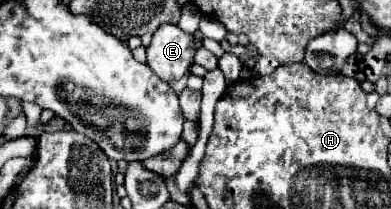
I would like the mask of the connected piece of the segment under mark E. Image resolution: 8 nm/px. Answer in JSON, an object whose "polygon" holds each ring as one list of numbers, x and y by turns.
{"polygon":[[164,23,146,49,148,67,164,81,176,81,188,73,196,55,196,35,182,31,178,25]]}

